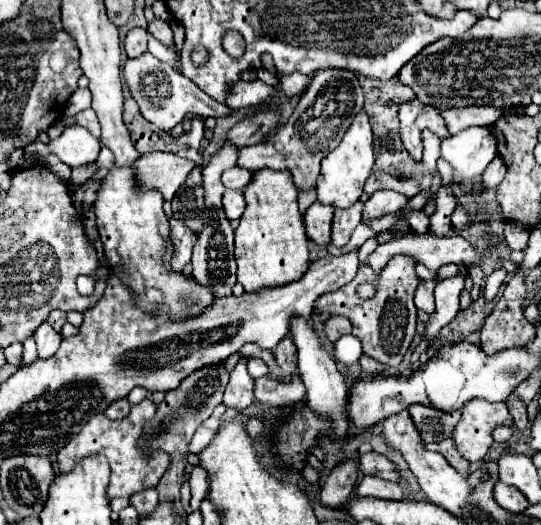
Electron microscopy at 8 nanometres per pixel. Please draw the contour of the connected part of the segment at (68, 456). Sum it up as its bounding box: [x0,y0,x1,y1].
[59,399,171,499]

